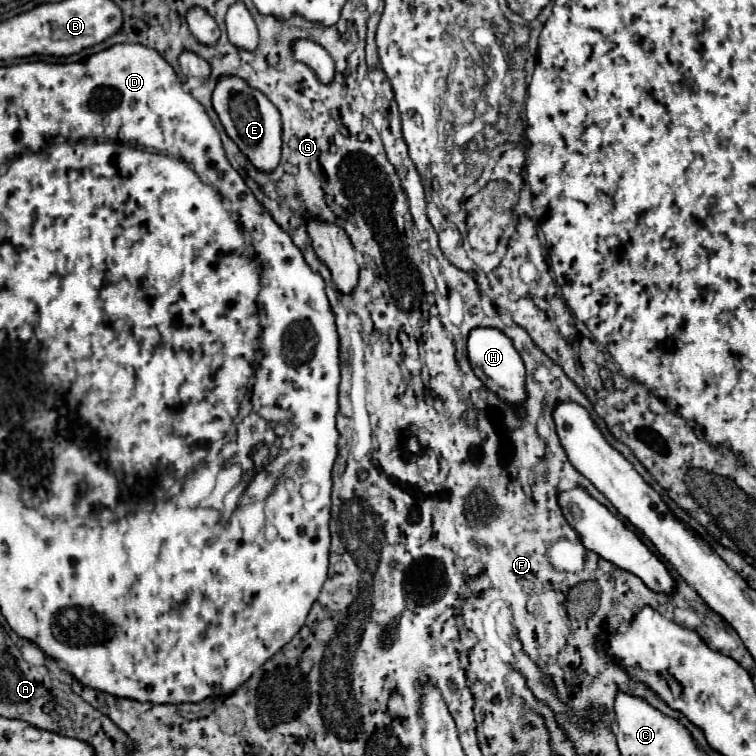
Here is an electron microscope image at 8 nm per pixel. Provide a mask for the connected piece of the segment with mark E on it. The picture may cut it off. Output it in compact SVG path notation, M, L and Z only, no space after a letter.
M234 76L220 78L212 94L212 102L226 134L236 142L252 166L260 172L272 172L280 162L282 148L282 120L276 106L260 90L250 88L244 80Z

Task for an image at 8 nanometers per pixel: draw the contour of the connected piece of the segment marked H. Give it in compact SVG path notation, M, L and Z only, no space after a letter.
M474 328L468 338L468 360L470 360L476 376L484 382L484 386L490 392L500 396L500 400L512 404L514 410L522 408L524 400L528 400L528 392L524 388L526 368L524 368L520 354L512 346L512 340L506 334L502 334L496 328Z

